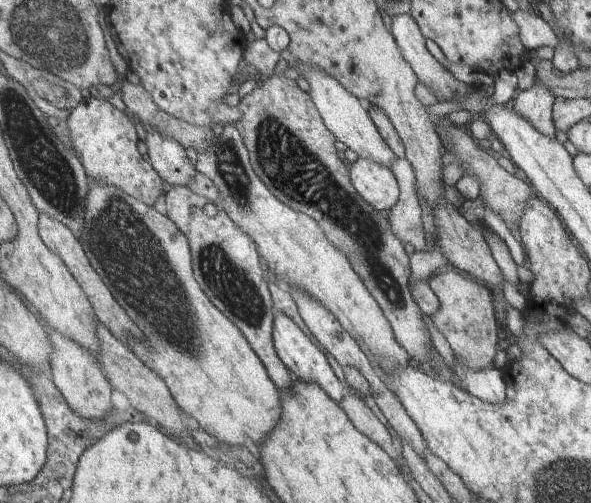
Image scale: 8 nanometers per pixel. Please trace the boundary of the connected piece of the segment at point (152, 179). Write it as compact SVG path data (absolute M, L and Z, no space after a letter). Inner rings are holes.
M93 92L86 93L78 106L72 110L68 121L70 140L74 153L90 180L104 186L116 187L131 197L153 206L161 193L163 179L154 170L146 156L138 151L138 135L134 123L128 119L126 111L120 111L107 100L97 99Z

